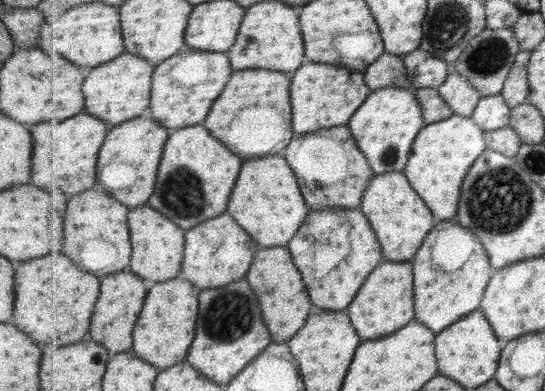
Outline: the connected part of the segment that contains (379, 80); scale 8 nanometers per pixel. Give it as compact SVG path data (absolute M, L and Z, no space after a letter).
M383 53L377 62L366 69L365 76L372 92L393 86L413 88L404 56L401 55Z

